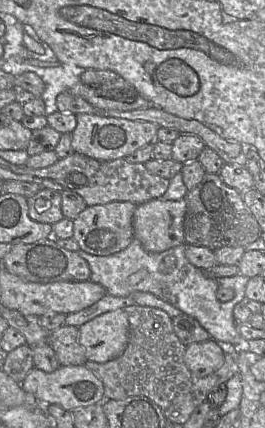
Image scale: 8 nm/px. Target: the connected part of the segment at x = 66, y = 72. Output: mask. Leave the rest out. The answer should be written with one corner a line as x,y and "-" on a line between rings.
68,64
35,68
35,74
44,82
41,98
45,103
47,113
57,112
57,97
62,93
70,93
75,85
82,83
80,77
85,70
85,68

